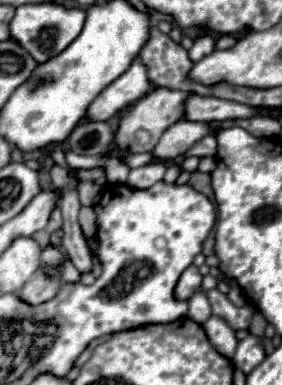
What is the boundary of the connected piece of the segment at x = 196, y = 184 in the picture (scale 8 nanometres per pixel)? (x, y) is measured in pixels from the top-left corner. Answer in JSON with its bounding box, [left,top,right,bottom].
[190,172,214,200]

